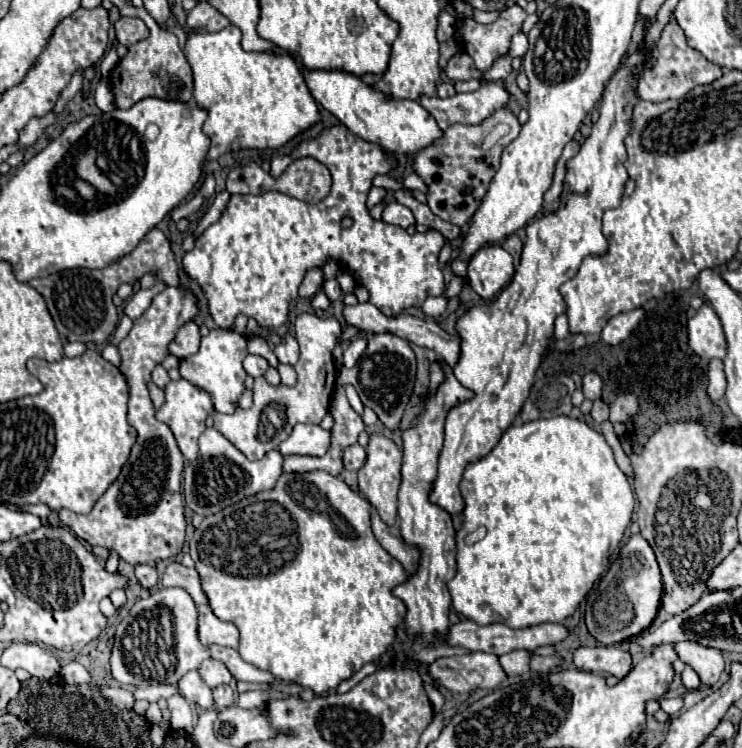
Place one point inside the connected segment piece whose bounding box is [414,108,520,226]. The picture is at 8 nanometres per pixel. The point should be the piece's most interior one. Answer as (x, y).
(457, 168)

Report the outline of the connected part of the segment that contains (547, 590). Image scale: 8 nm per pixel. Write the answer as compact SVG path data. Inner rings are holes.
M556 416L556 418L548 418L548 420L534 420L528 424L510 426L488 456L466 466L459 490L464 498L464 510L462 510L460 530L456 532L456 576L446 584L450 590L450 596L452 596L452 606L458 614L462 614L464 618L470 618L474 622L480 622L480 624L504 622L510 628L528 628L528 626L536 626L536 624L544 624L544 622L564 622L578 608L578 604L586 598L592 584L606 572L608 556L614 548L618 548L618 544L624 536L624 530L630 524L632 510L634 510L632 486L630 486L626 474L614 462L612 448L606 444L604 436L600 432L592 430L586 422L574 420L568 416ZM480 526L486 528L486 536L474 544L466 544L464 536L478 530Z

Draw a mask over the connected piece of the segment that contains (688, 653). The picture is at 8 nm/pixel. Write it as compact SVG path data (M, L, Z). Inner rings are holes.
M676 642L674 650L684 664L690 664L696 670L706 686L716 684L720 674L724 672L724 658L716 648L700 646L698 642Z

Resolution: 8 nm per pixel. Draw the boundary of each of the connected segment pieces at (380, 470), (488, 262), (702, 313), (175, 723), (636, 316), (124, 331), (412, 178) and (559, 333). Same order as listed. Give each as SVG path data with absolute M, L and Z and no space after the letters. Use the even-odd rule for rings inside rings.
M370 434L370 442L366 446L366 464L358 470L358 486L362 496L378 510L380 518L388 524L396 524L396 506L398 506L398 486L400 486L400 466L402 466L402 452L400 448L382 434Z
M500 244L482 248L468 266L470 286L484 300L494 298L512 280L512 276L514 260Z
M702 304L688 320L688 346L706 360L726 356L724 330L710 304Z
M174 694L172 698L168 698L168 708L172 712L172 728L190 732L192 730L192 710L188 702L180 694Z
M636 308L636 310L630 310L630 312L622 312L618 316L614 316L606 328L602 330L602 340L606 344L620 344L622 340L628 338L628 334L638 326L638 322L642 320L644 316L644 308Z
M123 315L111 337L111 343L117 346L124 338L126 338L132 326L133 321L127 315Z
M414 172L404 178L403 185L411 190L419 190L423 193L427 193L428 189L421 178Z
M566 314L556 316L556 320L554 320L554 336L556 336L556 338L568 338L568 336L570 336Z

